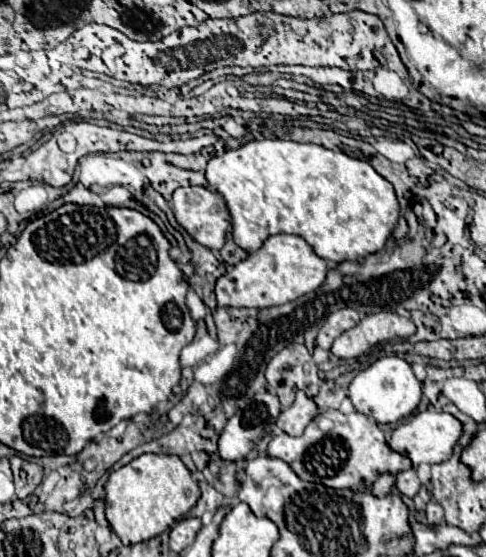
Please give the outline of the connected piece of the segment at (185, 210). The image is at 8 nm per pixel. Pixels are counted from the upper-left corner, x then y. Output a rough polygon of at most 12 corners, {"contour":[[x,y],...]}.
{"contour":[[185,186],[171,200],[177,222],[219,250],[231,230],[225,198]]}

